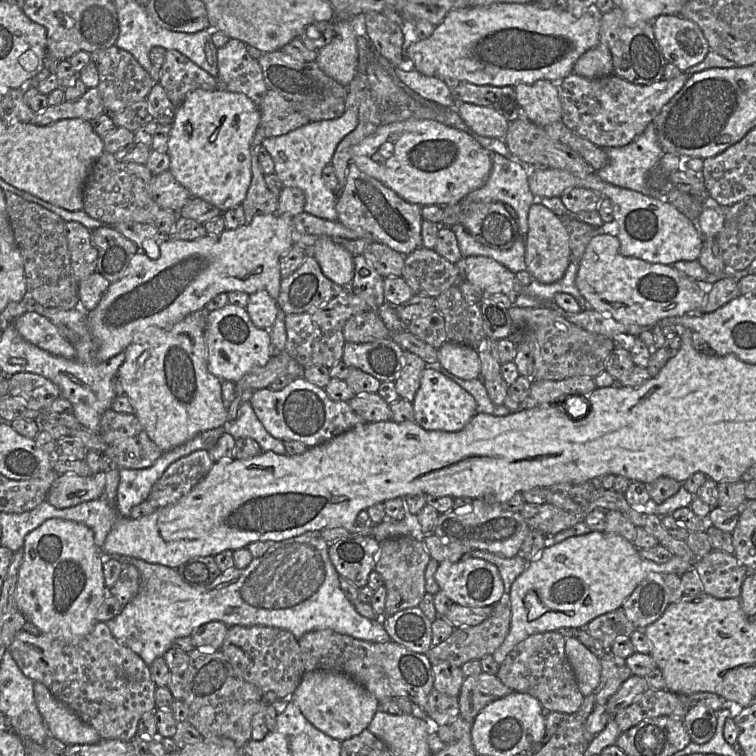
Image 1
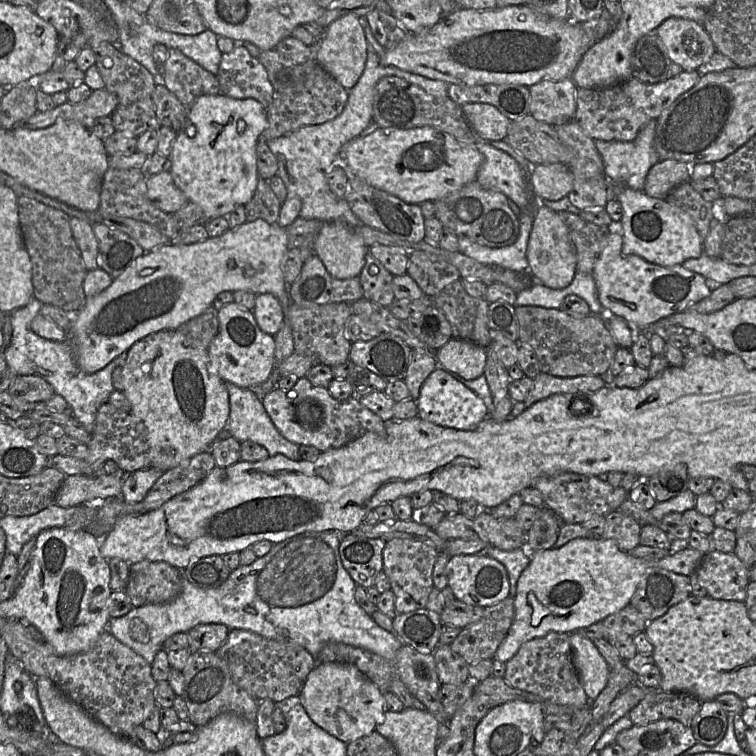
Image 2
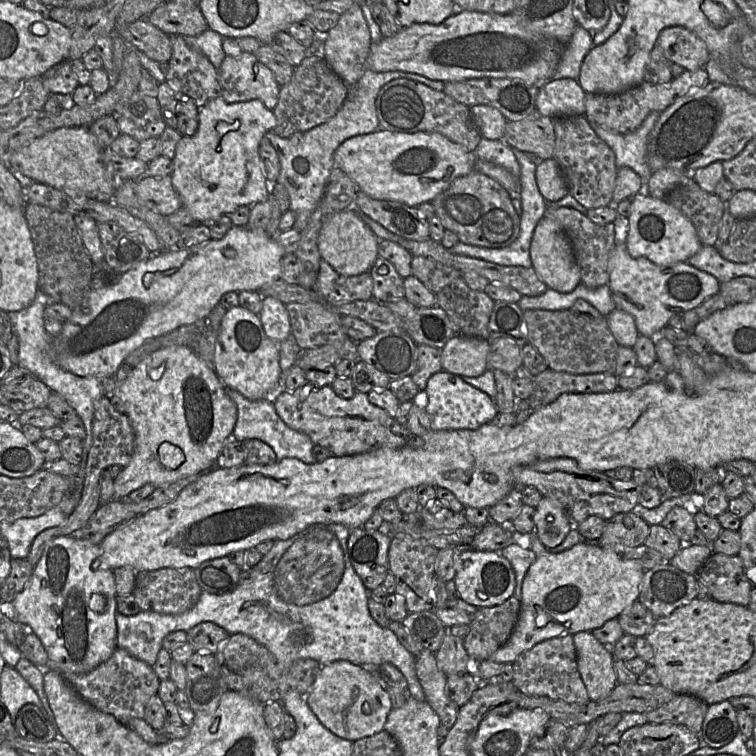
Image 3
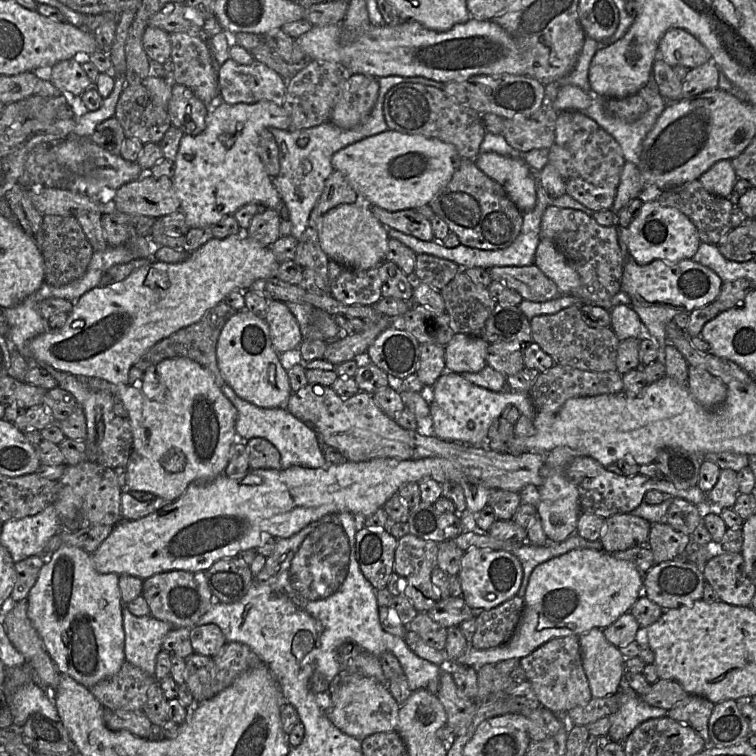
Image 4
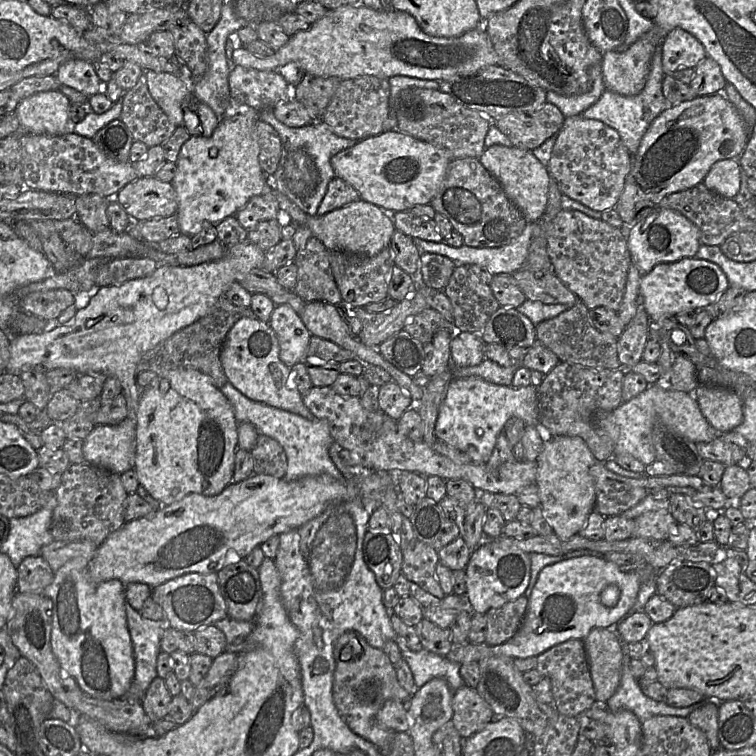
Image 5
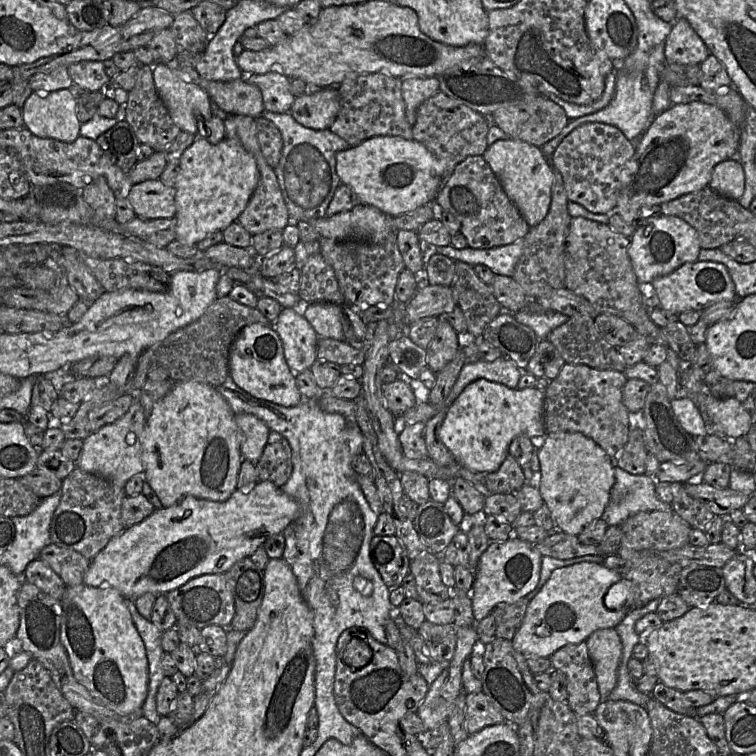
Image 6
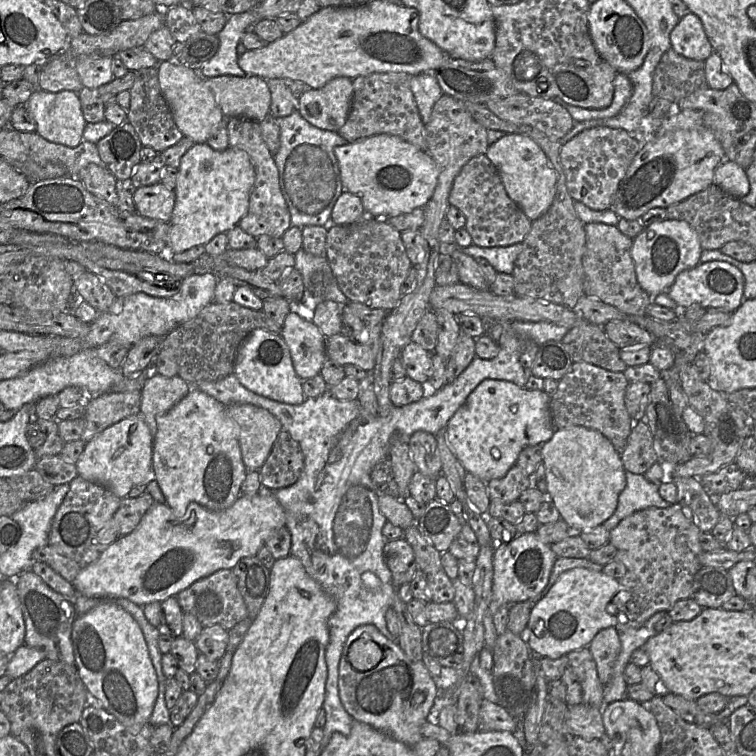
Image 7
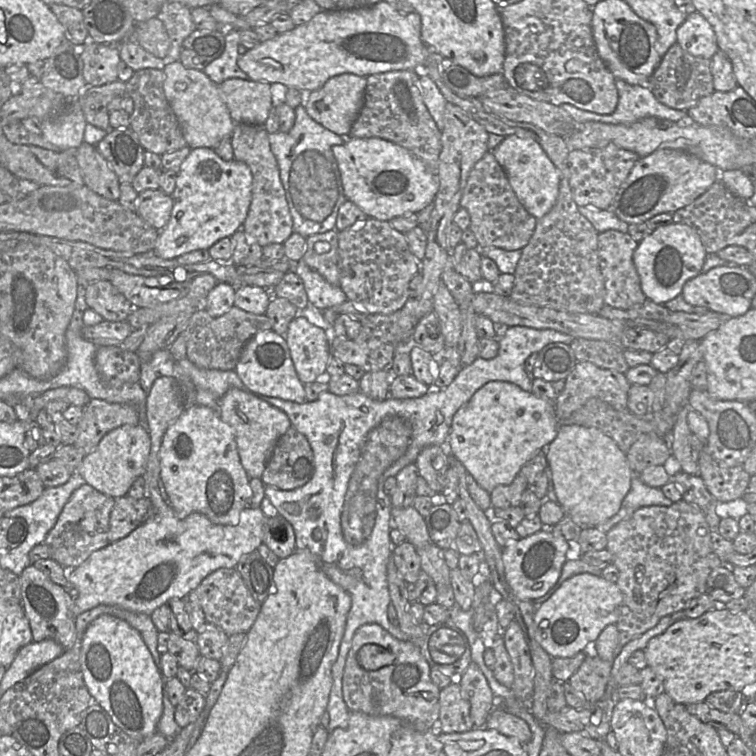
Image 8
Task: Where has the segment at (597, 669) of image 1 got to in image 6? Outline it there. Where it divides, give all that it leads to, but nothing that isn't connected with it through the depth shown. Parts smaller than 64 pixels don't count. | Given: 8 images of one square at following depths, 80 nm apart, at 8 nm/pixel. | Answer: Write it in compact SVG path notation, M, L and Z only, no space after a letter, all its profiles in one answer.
M615 628L598 629L585 641L593 663L601 700L608 700L618 680L622 641Z

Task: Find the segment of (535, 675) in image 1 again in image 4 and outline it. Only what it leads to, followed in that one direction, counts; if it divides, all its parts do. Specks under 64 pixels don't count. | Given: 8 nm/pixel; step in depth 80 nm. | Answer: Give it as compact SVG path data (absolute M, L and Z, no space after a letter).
M570 635L547 641L528 656L521 658L520 667L525 671L527 681L541 705L556 715L564 715L575 707L585 706L592 699L582 664L579 636Z

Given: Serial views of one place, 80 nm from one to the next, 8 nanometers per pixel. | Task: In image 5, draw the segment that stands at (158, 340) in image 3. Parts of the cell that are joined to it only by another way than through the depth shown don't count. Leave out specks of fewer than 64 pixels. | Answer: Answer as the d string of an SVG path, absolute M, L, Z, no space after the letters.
M222 297L204 317L146 352L136 366L136 375L150 371L165 377L171 370L193 369L209 376L218 389L222 388L228 379L221 365L220 352L228 332L242 318L256 317L250 307L235 306L226 297Z

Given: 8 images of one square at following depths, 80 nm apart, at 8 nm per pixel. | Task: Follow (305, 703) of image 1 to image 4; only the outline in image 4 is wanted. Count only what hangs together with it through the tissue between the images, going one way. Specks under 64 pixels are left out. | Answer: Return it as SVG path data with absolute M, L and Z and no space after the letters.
M341 671L330 683L327 691L317 694L317 703L329 720L345 734L362 740L377 732L396 731L400 705L384 684L358 672Z

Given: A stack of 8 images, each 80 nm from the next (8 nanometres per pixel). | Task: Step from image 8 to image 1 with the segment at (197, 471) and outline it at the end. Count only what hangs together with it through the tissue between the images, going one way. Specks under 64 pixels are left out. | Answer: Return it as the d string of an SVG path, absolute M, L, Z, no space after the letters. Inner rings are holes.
M191 314L170 329L148 328L123 353L125 360L117 376L124 395L149 438L163 453L227 423L221 380L208 369L203 330L191 321ZM105 472L87 477L75 474L59 475L53 482L46 500L57 509L76 506L103 496L106 484Z

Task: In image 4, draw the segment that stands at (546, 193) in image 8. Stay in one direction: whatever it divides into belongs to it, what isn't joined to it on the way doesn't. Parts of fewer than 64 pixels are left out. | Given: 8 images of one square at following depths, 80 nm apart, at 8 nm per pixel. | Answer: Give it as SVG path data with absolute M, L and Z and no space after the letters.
M488 152L479 154L473 161L485 175L504 188L522 213L535 207L537 174L533 175L523 158L505 157Z

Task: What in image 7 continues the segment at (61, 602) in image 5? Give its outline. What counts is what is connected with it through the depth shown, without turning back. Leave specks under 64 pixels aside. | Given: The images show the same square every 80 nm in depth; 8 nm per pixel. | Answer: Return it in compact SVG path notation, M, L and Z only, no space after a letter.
M103 602L98 604L88 612L75 618L72 625L71 640L73 644L74 659L78 674L89 693L101 703L101 708L115 716L117 720L126 727L142 727L144 724L148 723L158 696L158 679L143 632L131 614L113 602Z

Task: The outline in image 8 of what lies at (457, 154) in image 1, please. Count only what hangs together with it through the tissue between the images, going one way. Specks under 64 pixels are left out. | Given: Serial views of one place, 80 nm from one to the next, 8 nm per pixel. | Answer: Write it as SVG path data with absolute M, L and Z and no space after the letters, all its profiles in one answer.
M347 137L343 144L332 146L332 152L338 164L346 199L359 206L368 218L390 221L398 216L417 213L434 201L438 191L436 170L431 170L421 159L396 143L376 137Z

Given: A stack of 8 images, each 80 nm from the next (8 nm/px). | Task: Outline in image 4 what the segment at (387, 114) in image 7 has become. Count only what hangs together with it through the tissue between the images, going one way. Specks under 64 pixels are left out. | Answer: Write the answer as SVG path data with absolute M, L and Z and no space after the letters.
M361 73L347 74L329 121L342 129L352 129L363 124L377 101L378 79Z

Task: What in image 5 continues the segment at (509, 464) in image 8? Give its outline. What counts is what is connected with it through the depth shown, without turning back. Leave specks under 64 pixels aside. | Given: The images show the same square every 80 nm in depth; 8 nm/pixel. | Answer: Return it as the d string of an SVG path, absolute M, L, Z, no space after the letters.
M476 376L454 378L439 407L434 433L437 440L467 454L474 462L487 463L498 435L511 417L521 419L525 426L539 425L537 387L496 385Z

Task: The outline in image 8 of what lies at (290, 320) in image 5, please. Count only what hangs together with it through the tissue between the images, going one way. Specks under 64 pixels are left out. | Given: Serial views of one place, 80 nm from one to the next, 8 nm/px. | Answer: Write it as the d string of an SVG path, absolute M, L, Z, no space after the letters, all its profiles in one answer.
M296 316L289 324L285 340L296 373L303 384L321 380L331 357L330 333L303 316Z

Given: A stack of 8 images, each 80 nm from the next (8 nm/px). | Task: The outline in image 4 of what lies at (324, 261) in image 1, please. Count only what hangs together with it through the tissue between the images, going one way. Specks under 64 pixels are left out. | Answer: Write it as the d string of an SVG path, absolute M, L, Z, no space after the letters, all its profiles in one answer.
M364 202L342 204L331 209L324 214L318 225L319 244L329 260L355 271L374 268L386 260L389 239L387 228Z

